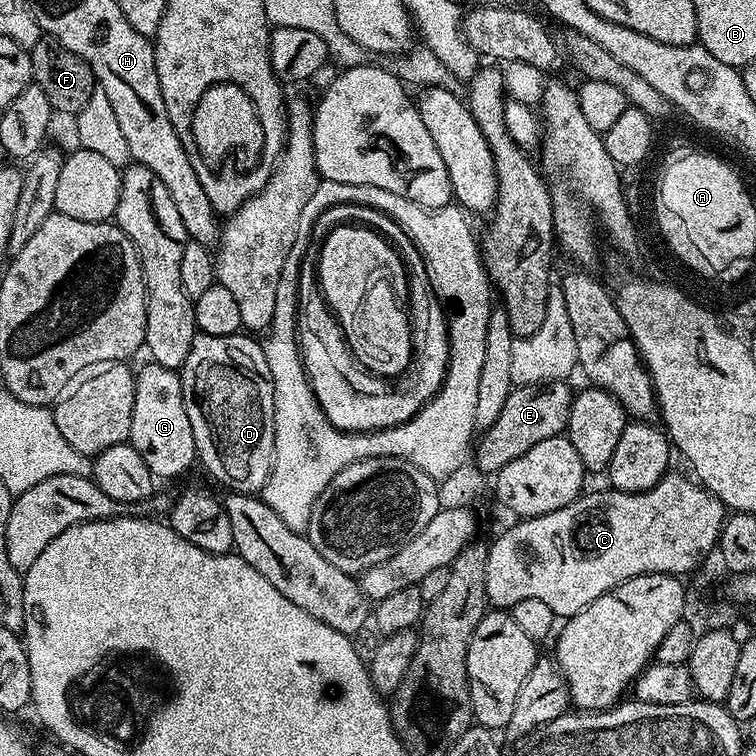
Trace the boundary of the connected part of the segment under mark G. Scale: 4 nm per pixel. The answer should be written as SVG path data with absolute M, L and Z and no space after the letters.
M155 362L147 363L135 369L134 414L130 417L128 440L134 450L142 454L142 462L150 466L153 476L161 481L172 480L182 475L192 463L197 463L194 430L190 430L179 371Z

